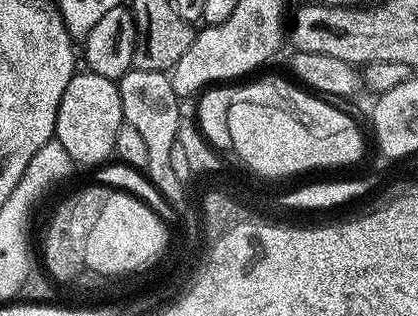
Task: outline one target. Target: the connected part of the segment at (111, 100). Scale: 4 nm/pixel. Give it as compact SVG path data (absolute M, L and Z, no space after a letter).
M78 72L67 84L63 100L59 100L55 141L67 148L67 156L78 167L97 168L114 157L115 136L119 136L124 120L117 82L90 72Z

